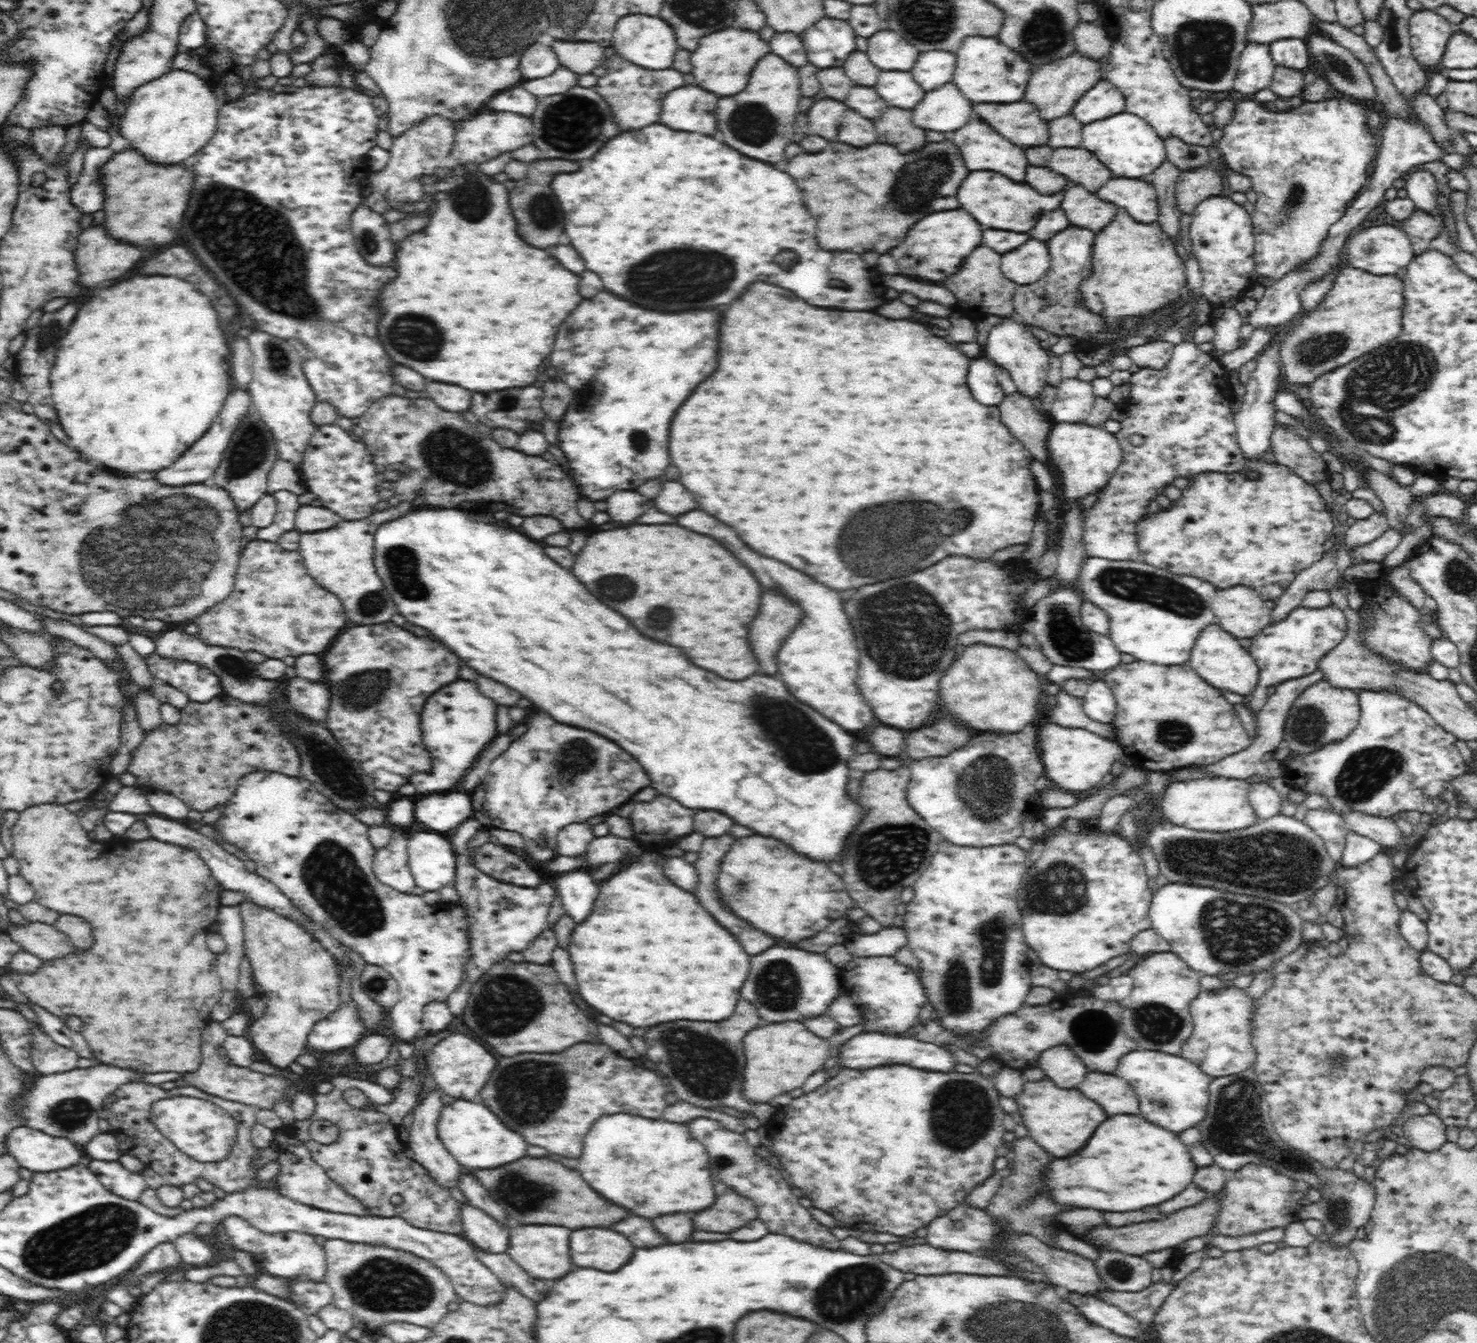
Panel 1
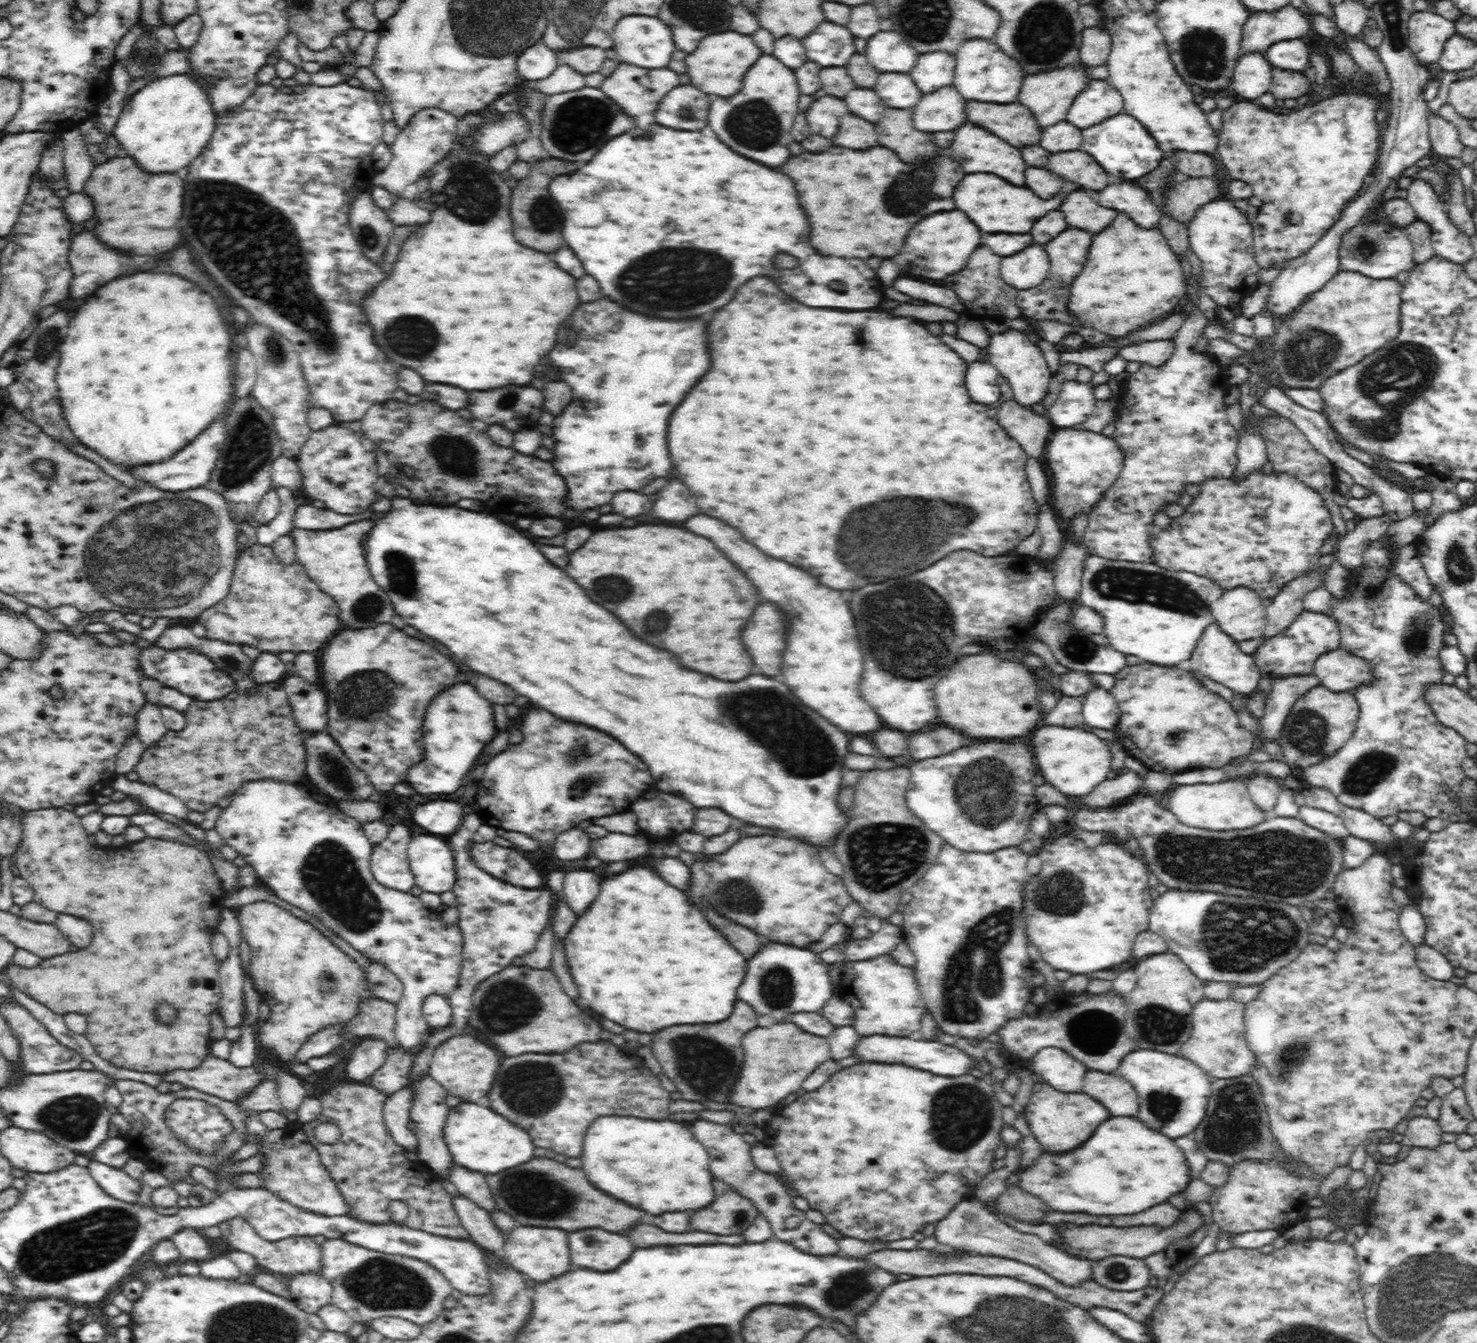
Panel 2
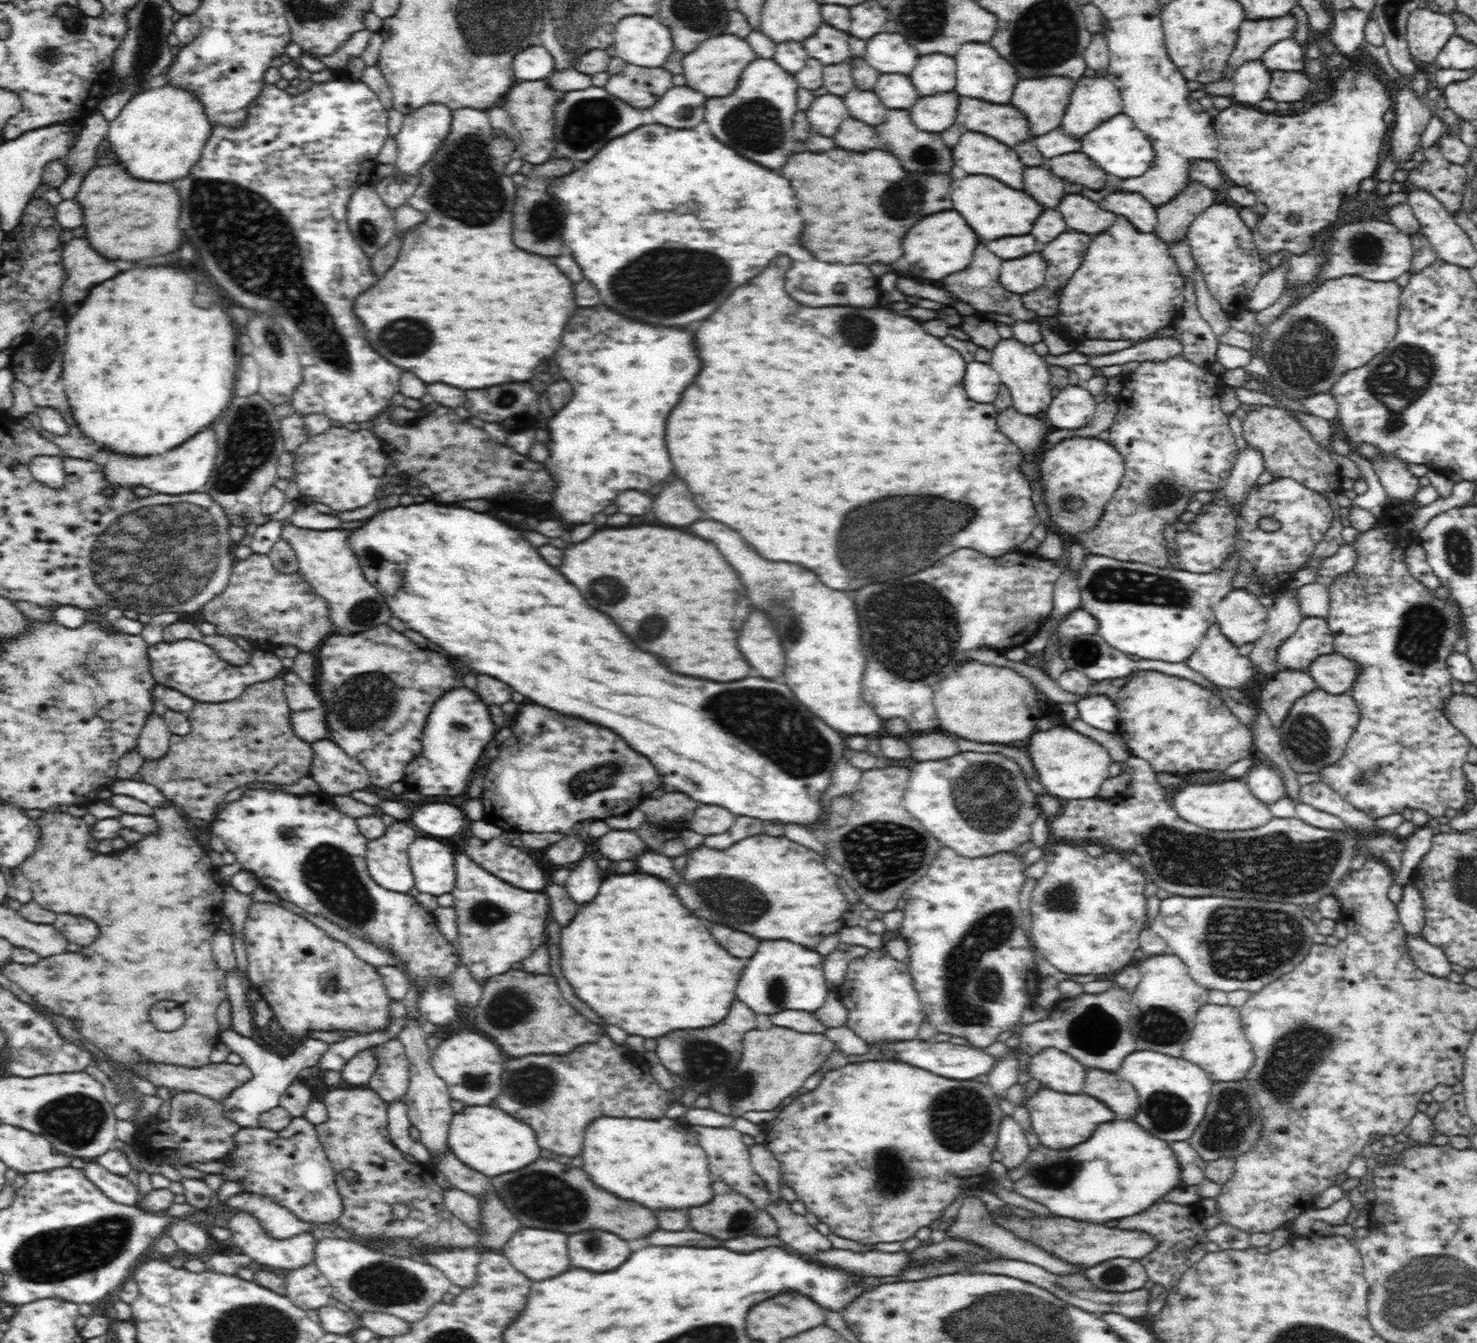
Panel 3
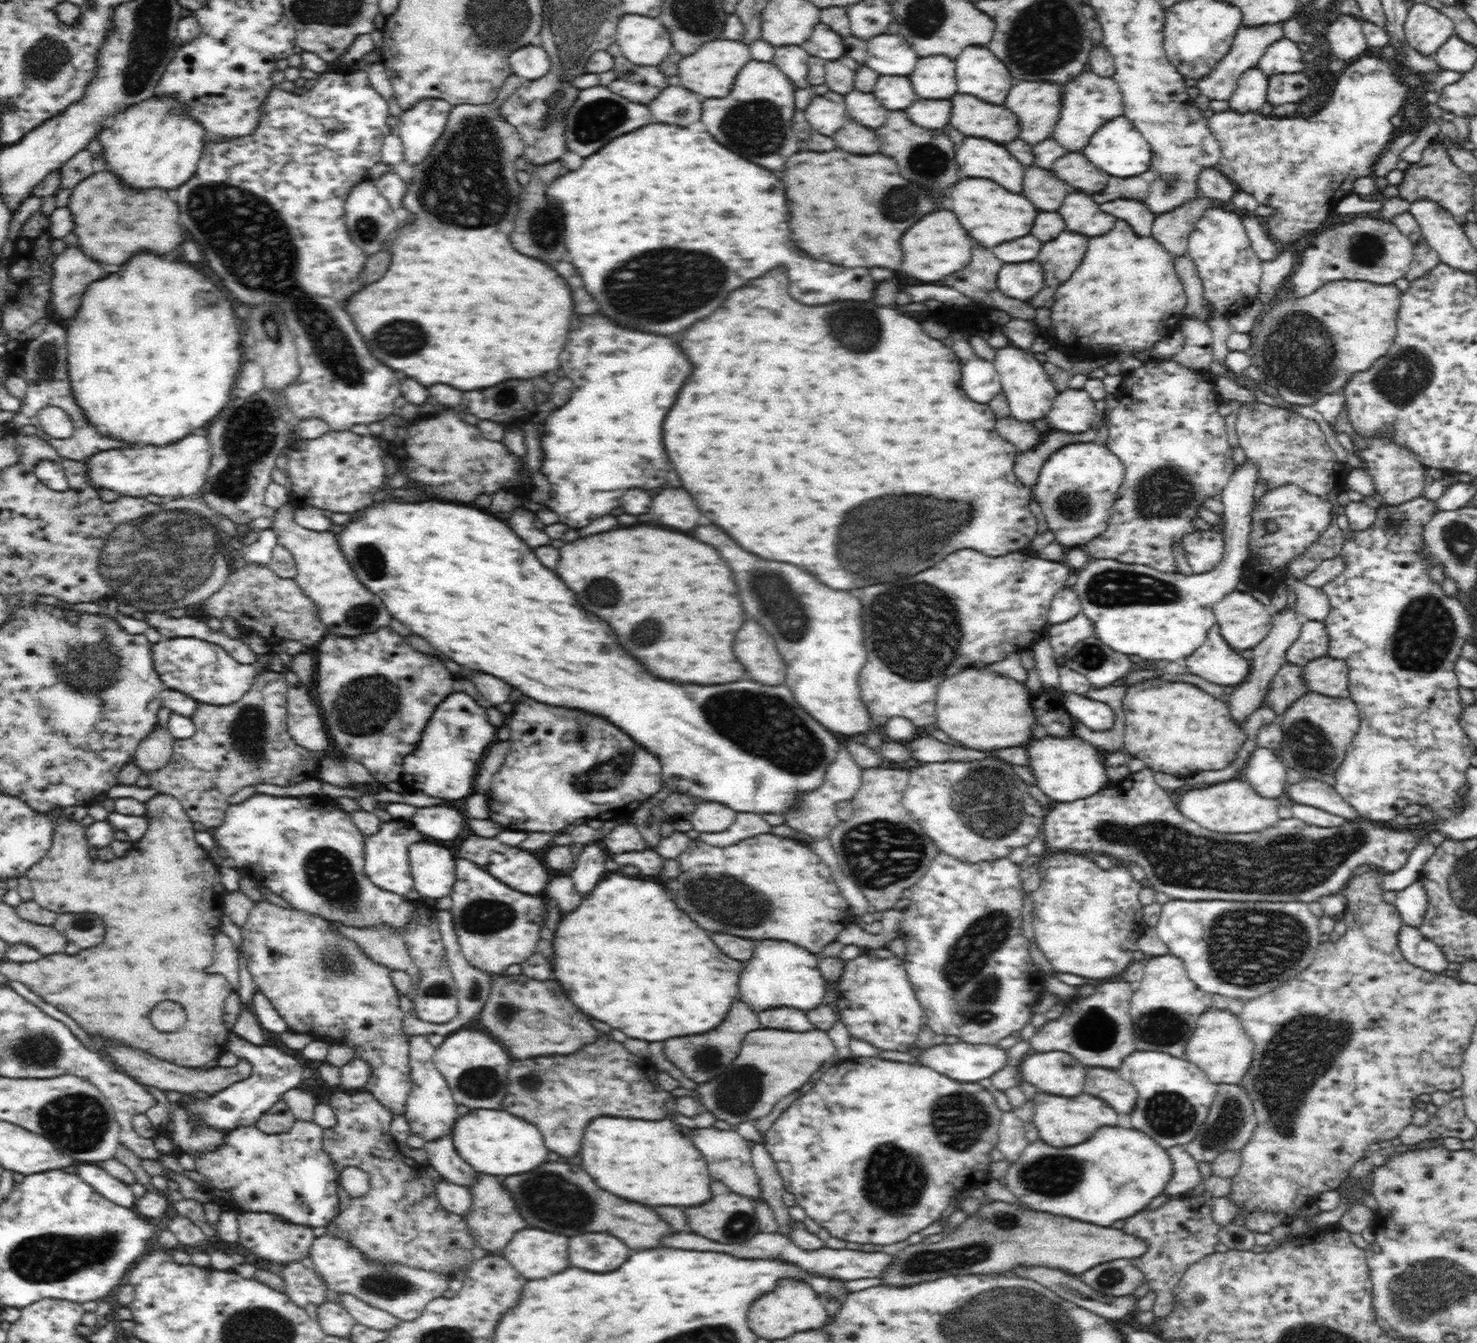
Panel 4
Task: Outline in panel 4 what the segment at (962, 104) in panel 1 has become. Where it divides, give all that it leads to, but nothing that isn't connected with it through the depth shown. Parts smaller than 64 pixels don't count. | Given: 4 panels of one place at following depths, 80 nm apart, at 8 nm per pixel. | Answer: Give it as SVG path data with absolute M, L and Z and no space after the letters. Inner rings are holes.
M918 100L906 110L906 114L914 124L938 130L950 122L950 108L950 100Z

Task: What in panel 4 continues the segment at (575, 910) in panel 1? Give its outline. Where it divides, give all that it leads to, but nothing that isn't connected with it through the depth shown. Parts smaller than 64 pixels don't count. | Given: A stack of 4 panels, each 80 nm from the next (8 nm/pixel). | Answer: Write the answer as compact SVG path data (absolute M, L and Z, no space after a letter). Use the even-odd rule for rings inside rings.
M588 842L584 845L586 848L581 850L580 856L578 856L578 862L576 862L576 868L572 872L572 882L574 882L574 888L580 896L588 896L588 892L592 892L592 888L602 880L602 876L606 874L604 870L604 862L609 857L612 857L607 850L604 850L603 842Z

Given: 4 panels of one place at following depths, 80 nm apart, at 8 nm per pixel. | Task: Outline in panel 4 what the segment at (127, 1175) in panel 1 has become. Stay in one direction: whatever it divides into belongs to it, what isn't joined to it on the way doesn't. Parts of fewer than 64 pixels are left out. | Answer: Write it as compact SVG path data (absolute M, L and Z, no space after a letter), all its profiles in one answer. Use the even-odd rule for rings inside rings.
M84 1163L84 1166L78 1166L78 1170L74 1172L79 1178L82 1178L84 1183L90 1184L95 1192L106 1199L125 1208L134 1208L137 1198L132 1192L131 1186L111 1176L99 1164Z

